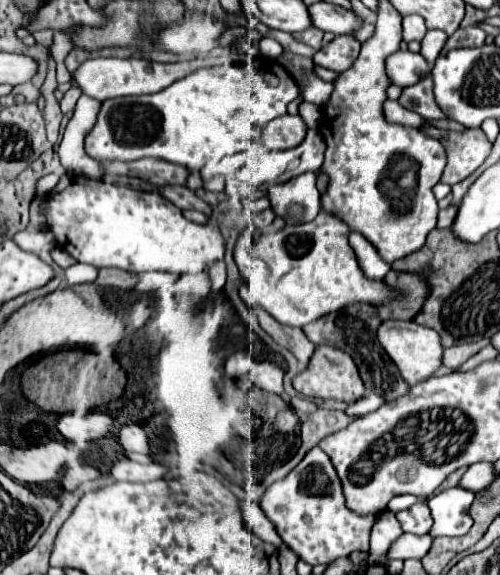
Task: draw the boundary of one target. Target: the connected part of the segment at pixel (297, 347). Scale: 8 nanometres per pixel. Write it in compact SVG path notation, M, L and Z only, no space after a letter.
M254 306L252 312L256 314L260 326L274 338L274 342L278 342L280 346L290 350L298 358L300 368L306 368L306 362L310 360L310 356L312 356L316 346L302 334L302 330L300 328L292 328L292 326L282 326L274 318L270 318L270 314L266 314L266 310L262 310L258 306Z

